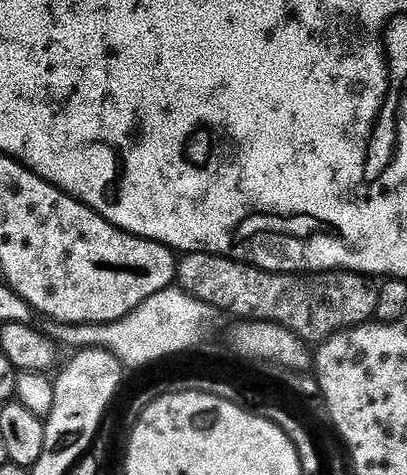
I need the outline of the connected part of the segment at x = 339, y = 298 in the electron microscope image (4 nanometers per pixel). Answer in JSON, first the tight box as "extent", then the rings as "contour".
{"extent":[177,254,378,344],"contour":[[[187,254],[179,261],[177,285],[209,308],[235,318],[275,322],[290,330],[303,343],[321,344],[342,330],[367,325],[374,318],[378,286],[369,277],[349,272],[277,274],[222,258],[219,254]]]}

